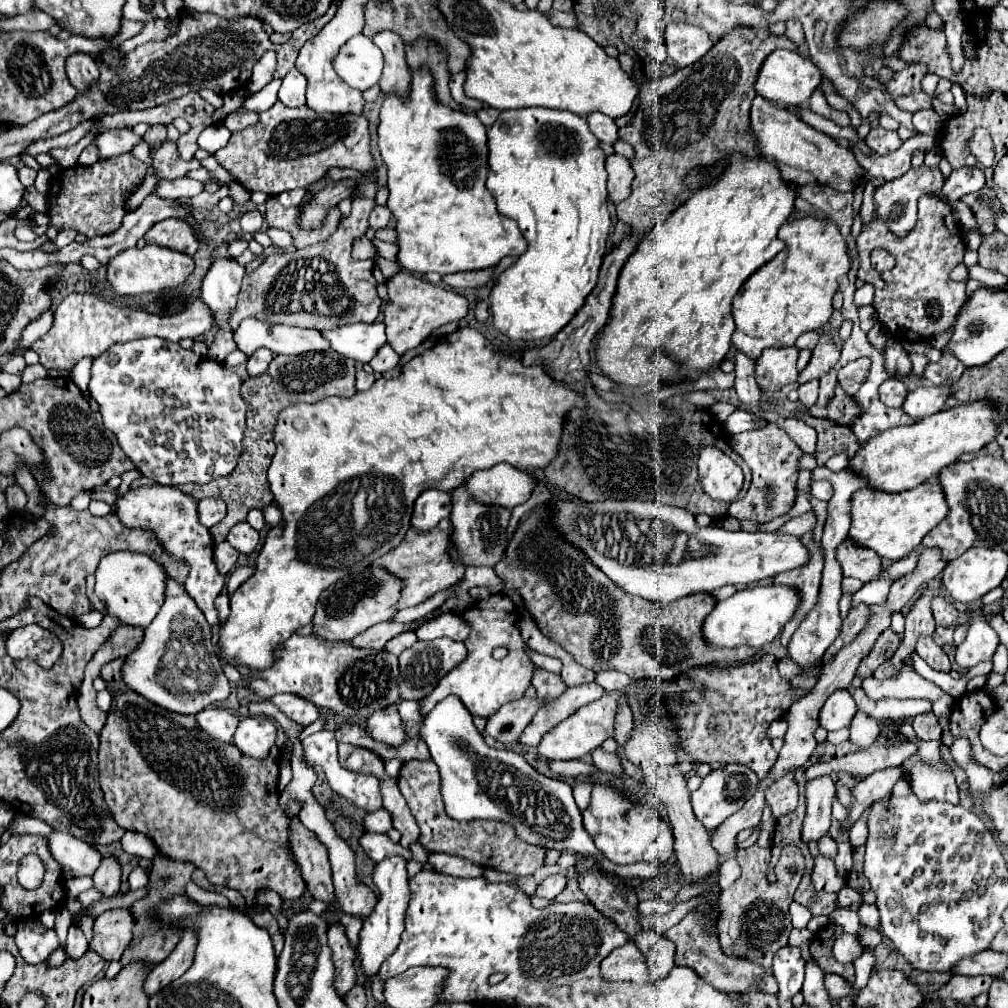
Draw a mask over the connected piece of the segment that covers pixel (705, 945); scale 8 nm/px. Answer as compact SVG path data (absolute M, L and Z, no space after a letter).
M691 911L675 927L665 931L665 937L671 939L677 947L675 965L691 967L693 971L697 971L697 975L701 979L707 979L707 983L711 983L713 987L717 987L721 991L743 993L749 987L753 987L753 983L755 983L755 987L763 989L765 993L775 993L775 995L779 993L777 979L775 979L775 975L771 975L771 971L767 971L747 959L725 957L719 947L717 933L711 929L715 929L715 927L711 923L705 923L705 917L701 915L701 911Z

